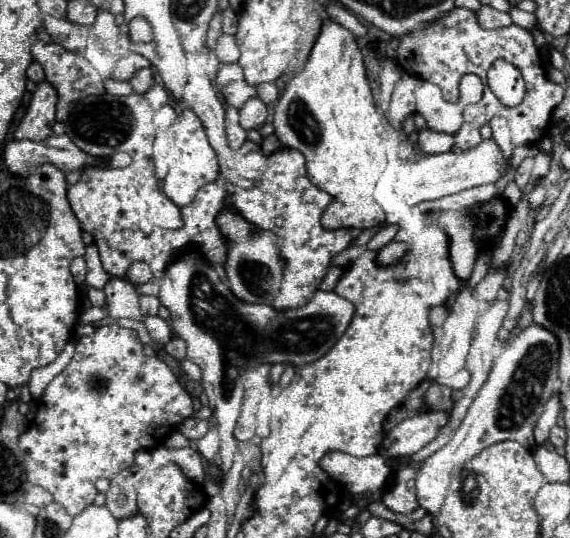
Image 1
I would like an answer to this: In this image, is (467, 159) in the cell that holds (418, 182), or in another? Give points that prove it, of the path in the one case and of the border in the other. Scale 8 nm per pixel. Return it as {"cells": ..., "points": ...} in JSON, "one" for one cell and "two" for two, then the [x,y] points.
{"cells":"one","points":[[418,181],[443,175]]}

